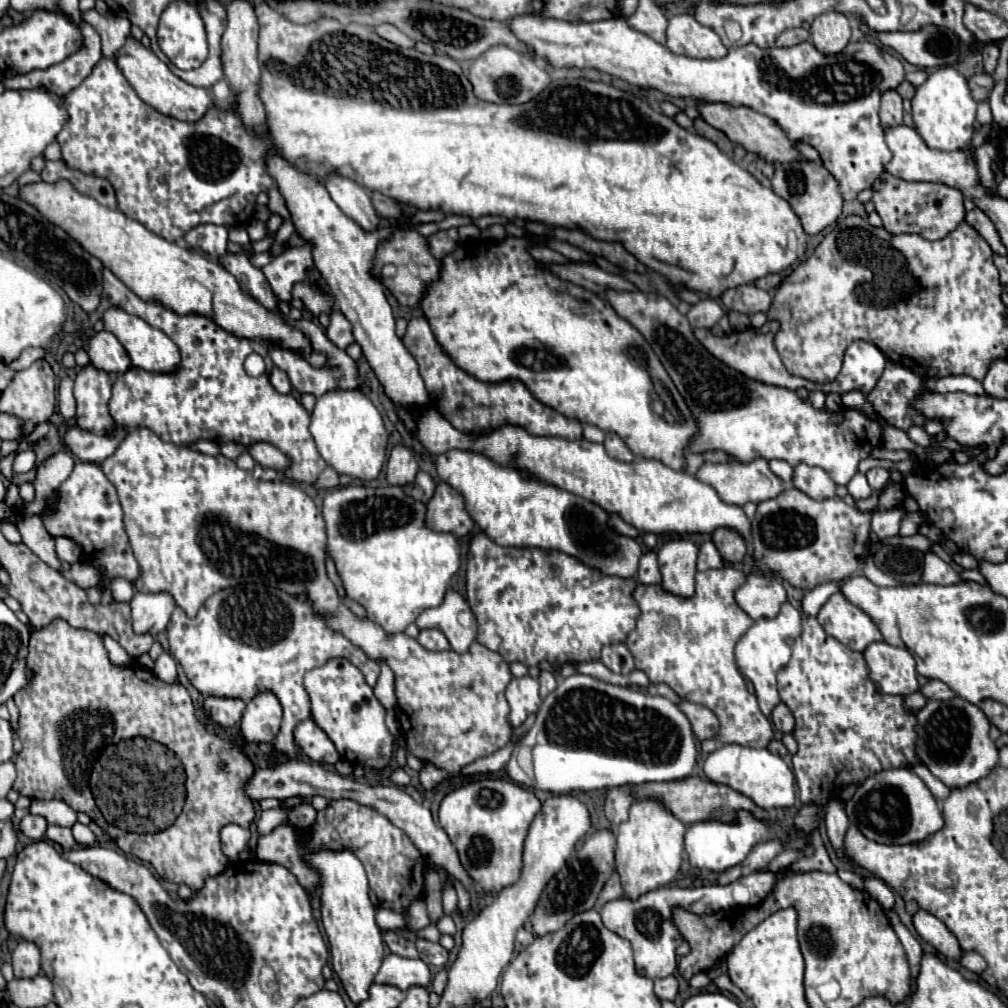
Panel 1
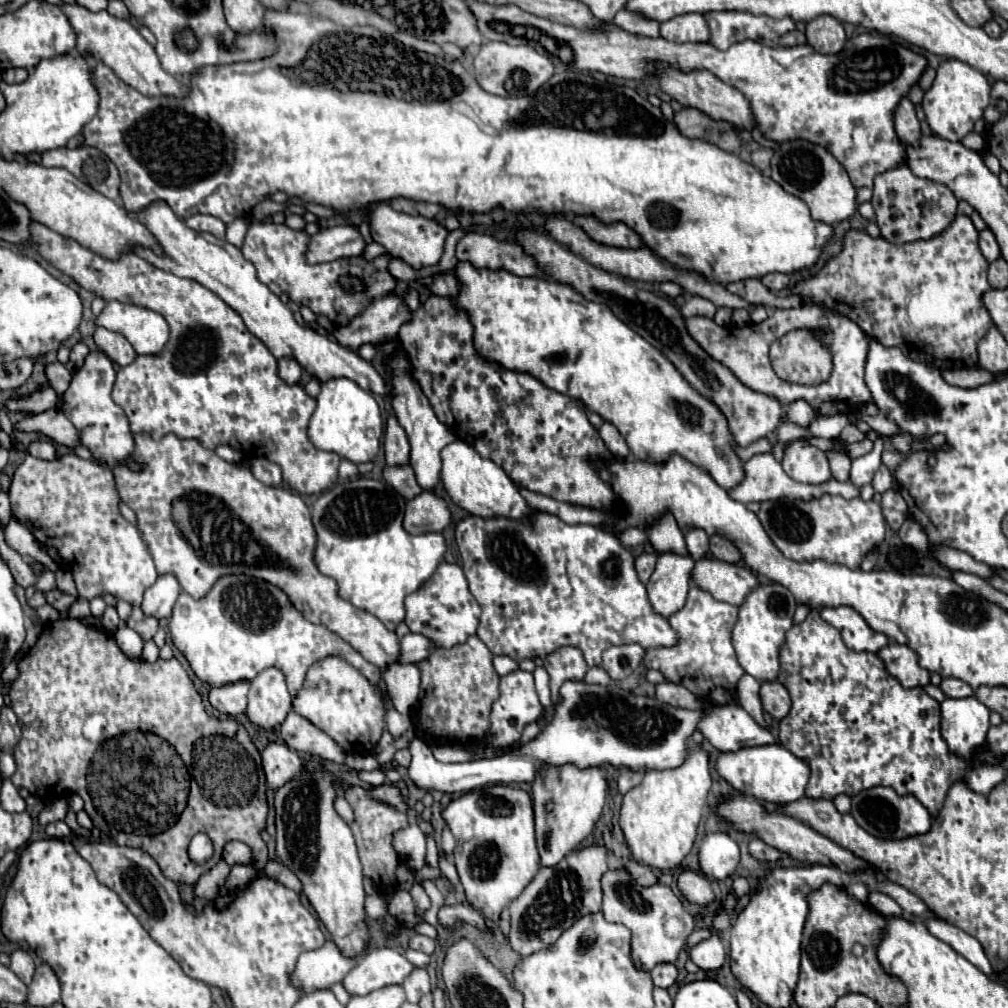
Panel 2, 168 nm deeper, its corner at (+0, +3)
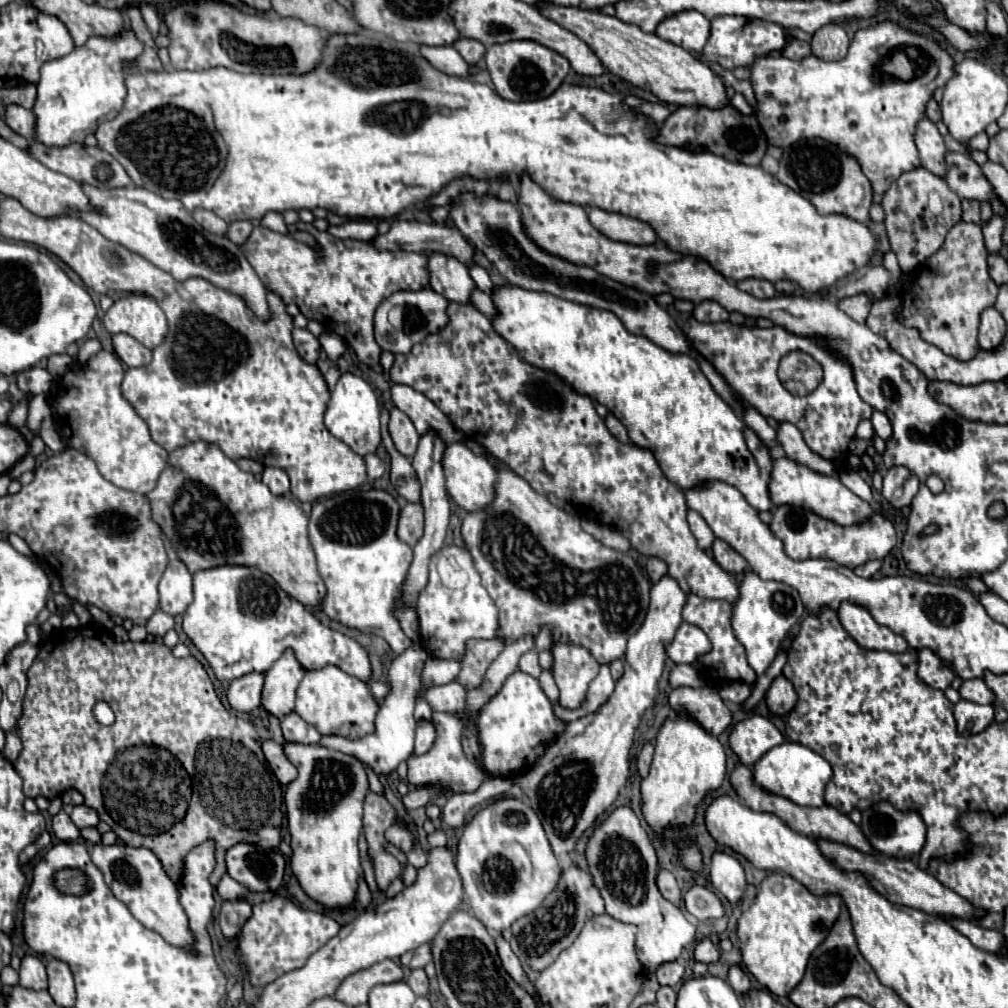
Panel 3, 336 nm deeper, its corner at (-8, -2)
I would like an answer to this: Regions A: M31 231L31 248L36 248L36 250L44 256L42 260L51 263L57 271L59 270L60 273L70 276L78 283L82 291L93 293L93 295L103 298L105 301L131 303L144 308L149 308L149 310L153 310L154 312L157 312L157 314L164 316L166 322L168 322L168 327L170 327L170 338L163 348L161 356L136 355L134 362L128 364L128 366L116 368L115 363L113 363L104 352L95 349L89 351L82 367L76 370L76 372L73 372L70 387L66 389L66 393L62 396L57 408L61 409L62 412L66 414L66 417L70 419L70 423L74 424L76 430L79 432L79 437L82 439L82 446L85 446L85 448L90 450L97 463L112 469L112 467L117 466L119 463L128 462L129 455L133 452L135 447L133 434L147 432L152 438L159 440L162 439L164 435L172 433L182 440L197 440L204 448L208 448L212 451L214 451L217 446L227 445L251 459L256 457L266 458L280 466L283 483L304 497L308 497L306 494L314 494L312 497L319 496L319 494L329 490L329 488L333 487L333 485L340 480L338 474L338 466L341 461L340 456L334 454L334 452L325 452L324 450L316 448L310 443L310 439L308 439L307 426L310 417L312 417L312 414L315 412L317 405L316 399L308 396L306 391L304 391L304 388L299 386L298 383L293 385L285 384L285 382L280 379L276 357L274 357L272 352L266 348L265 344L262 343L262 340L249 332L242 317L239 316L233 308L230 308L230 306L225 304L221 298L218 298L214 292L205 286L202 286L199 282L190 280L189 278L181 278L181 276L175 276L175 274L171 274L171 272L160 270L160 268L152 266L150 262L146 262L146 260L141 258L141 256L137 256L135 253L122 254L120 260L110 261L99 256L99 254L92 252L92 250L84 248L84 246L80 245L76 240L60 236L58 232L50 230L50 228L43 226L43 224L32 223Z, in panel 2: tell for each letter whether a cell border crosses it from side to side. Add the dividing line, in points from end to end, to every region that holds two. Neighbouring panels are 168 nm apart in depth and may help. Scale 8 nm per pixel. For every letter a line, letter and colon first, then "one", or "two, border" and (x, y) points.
A: two, border (116, 368), (115, 380), (110, 394), (111, 399), (125, 414), (129, 429), (133, 433)

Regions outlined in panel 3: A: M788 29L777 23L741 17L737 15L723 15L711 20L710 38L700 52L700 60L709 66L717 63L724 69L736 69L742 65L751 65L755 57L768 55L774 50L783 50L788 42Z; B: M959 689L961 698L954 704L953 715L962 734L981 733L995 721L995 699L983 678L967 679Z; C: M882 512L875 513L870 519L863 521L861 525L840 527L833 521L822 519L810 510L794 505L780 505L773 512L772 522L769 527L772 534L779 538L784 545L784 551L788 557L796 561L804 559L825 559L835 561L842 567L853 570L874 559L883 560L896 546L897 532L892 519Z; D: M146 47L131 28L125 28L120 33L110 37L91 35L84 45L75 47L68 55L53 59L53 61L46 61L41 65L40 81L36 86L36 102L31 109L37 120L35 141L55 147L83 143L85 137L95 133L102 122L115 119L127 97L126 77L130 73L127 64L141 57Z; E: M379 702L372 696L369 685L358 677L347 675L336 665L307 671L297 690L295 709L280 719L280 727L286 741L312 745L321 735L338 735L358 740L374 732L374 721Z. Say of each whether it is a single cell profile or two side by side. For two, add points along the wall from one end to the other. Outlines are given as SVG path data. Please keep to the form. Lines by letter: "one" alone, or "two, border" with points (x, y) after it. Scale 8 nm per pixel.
A: one
B: two, border (961, 698), (980, 704), (993, 705)
C: one
D: one
E: two, border (294, 710), (307, 722), (321, 734)

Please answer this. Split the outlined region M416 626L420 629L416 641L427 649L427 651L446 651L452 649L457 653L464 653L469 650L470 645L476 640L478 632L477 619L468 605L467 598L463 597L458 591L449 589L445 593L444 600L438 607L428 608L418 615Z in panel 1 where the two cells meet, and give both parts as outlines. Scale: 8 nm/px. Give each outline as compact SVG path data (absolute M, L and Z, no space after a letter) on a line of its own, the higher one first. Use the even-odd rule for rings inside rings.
M451 588L442 603L422 611L415 624L420 630L430 628L442 632L450 642L450 648L457 653L468 651L478 632L478 622L467 598Z
M422 629L416 637L416 641L427 649L427 651L446 651L450 650L450 642L446 639L445 635L436 629Z

